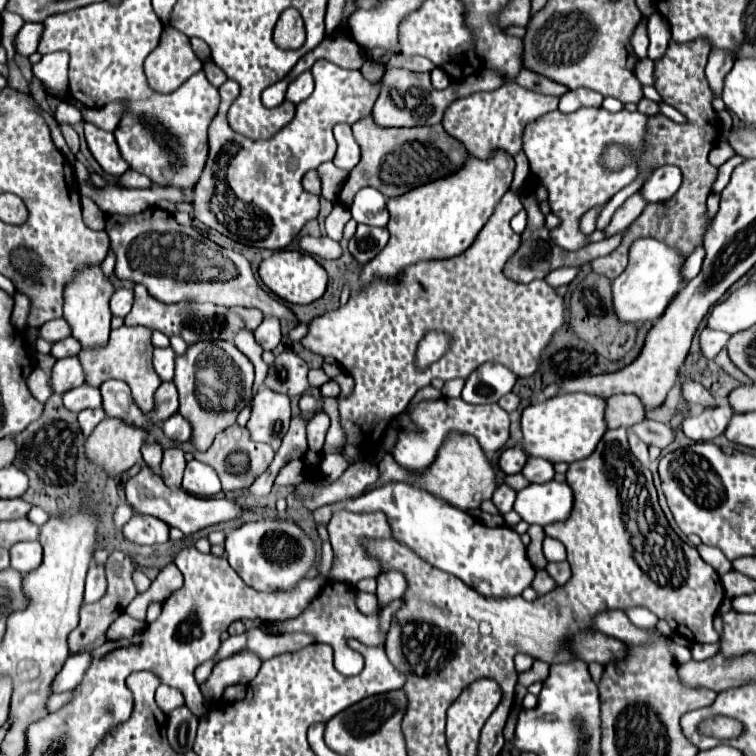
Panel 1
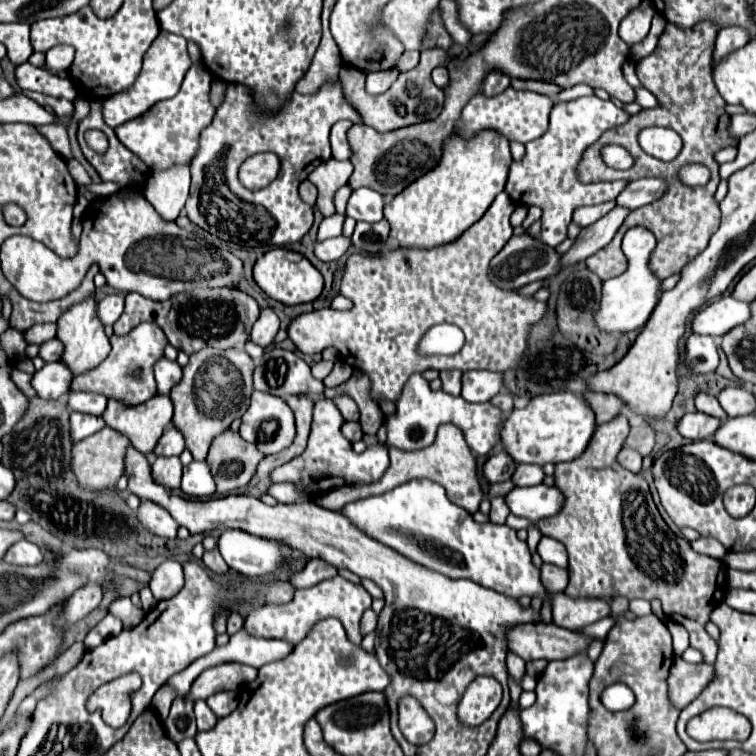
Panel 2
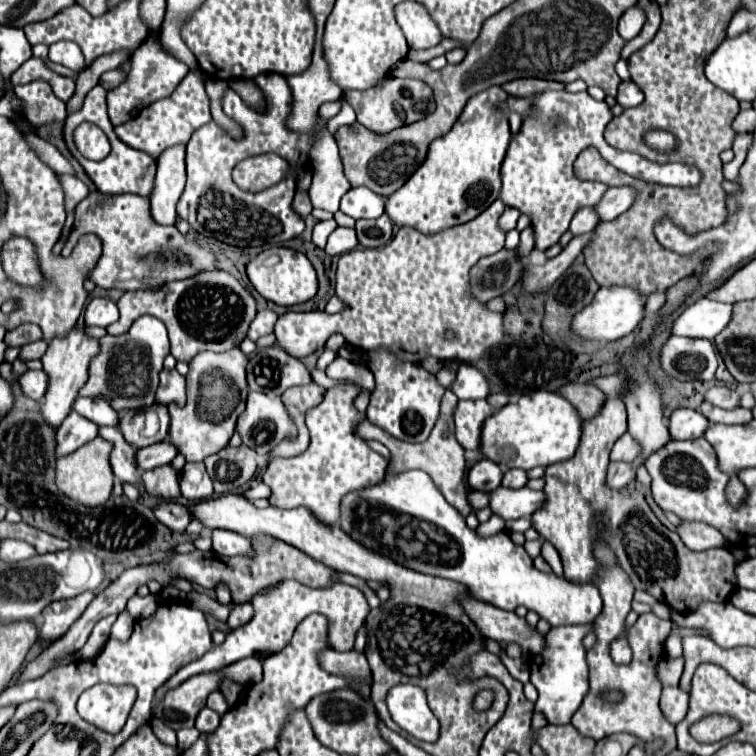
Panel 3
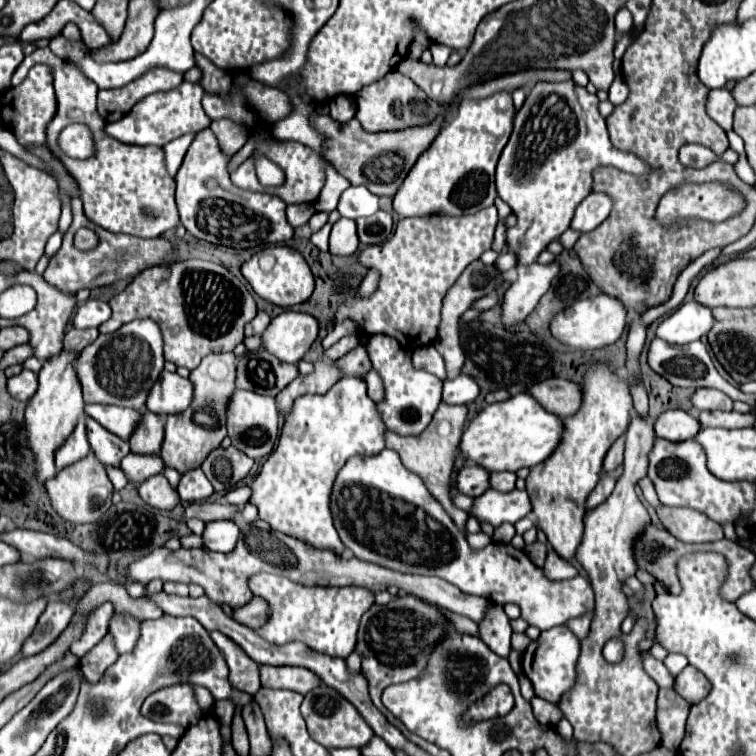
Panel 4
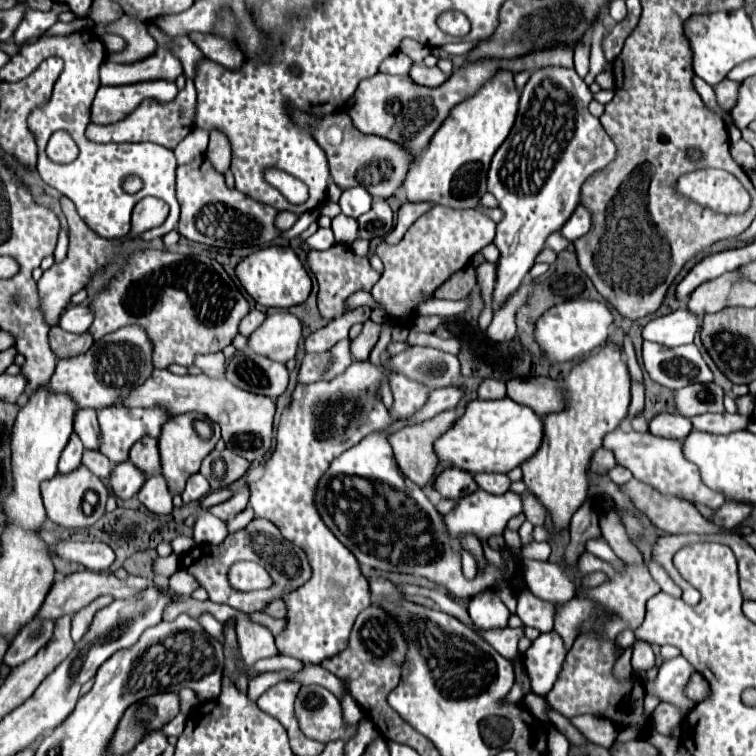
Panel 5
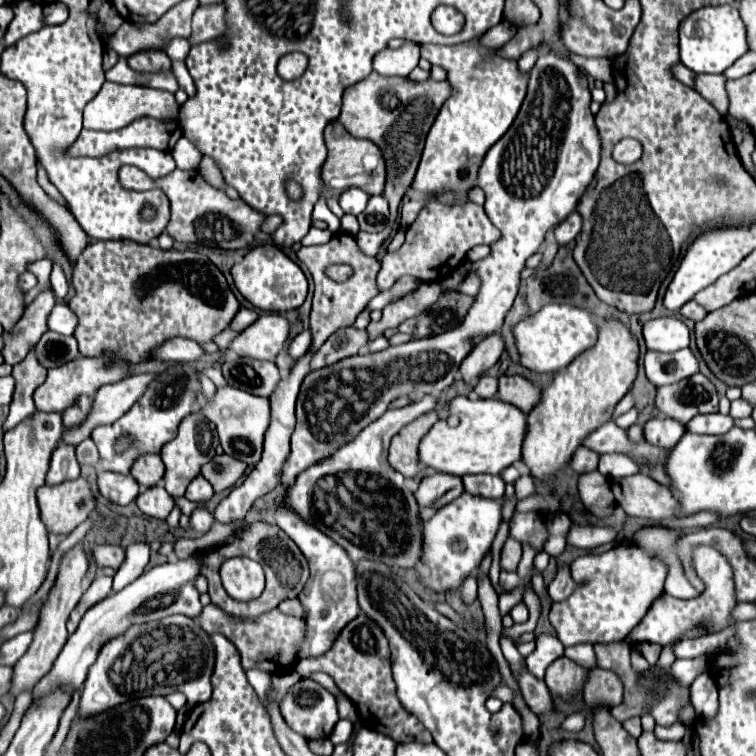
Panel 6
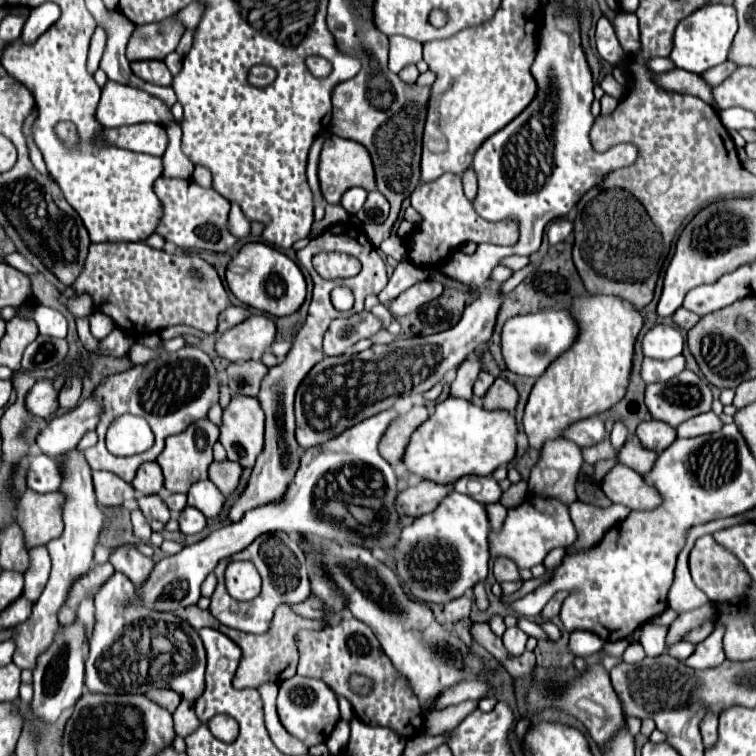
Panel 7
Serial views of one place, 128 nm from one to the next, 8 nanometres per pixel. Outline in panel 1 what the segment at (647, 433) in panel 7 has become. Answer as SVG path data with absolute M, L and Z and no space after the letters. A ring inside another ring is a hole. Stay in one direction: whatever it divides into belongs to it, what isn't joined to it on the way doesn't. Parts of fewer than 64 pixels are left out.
M722 402L712 408L704 408L696 416L688 416L682 422L682 430L688 438L702 442L702 440L714 440L716 436L724 434L726 426L730 424L734 416L734 410L728 402Z

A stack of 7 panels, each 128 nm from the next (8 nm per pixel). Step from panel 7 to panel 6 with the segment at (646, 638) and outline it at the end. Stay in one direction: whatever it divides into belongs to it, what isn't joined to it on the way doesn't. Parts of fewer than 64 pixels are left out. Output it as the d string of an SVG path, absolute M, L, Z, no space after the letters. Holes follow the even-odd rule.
M648 642L642 644L642 656L648 660L650 666L656 664L656 660L658 660L658 656L660 656L660 650L662 650L662 648L660 648L658 644L648 644Z

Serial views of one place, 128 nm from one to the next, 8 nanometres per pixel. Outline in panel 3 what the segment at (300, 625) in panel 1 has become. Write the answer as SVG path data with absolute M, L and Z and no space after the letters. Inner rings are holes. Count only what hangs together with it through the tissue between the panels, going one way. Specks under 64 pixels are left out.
M286 580L278 583L276 590L272 590L270 594L266 596L256 596L252 600L252 606L254 606L254 616L248 624L232 630L224 644L220 646L214 646L210 648L202 658L190 662L188 666L180 668L164 686L160 686L154 694L154 710L162 704L164 696L174 690L176 686L180 686L184 680L188 680L190 676L194 674L200 674L200 672L212 672L212 670L220 670L232 662L238 662L242 658L248 658L252 656L254 652L260 652L260 650L272 650L272 652L280 652L282 648L288 646L288 642L292 640L292 634L296 630L296 626L310 614L318 612L318 614L324 614L328 616L328 620L332 620L332 628L330 634L328 634L328 640L332 640L332 648L338 650L338 652L346 652L348 648L354 648L354 636L358 632L358 628L364 624L368 612L370 612L370 606L366 602L366 596L362 590L344 584L341 582L335 583L328 588L310 588L297 581Z

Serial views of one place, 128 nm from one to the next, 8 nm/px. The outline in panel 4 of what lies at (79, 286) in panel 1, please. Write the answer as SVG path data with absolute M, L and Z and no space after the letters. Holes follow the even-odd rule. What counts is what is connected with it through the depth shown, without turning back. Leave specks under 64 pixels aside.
M62 350L60 354L44 360L42 370L38 374L38 390L32 396L30 404L26 406L26 428L28 428L28 442L32 452L36 452L36 466L40 482L46 482L56 474L54 466L54 452L56 448L68 438L76 420L84 414L84 400L82 400L82 384L74 370L74 362L78 352Z

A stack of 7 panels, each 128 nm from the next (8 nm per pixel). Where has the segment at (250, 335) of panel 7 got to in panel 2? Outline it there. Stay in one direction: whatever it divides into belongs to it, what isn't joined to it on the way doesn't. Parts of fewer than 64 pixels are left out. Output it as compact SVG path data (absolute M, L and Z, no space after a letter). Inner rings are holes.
M500 192L488 212L472 226L456 244L448 244L444 248L430 248L430 250L392 250L384 256L368 258L354 254L348 258L346 272L342 278L340 294L352 300L350 310L314 310L308 314L300 314L296 320L292 320L288 328L290 340L296 344L296 348L304 354L318 354L326 348L336 348L342 356L342 360L352 364L356 370L362 370L370 378L370 398L380 404L380 400L396 402L402 394L402 388L412 372L426 372L426 370L460 370L468 372L474 368L486 368L496 372L506 372L512 368L518 368L524 352L528 348L528 336L530 328L538 324L548 314L548 304L536 300L534 296L520 294L518 290L504 290L498 288L490 278L490 260L506 246L506 242L512 238L512 224L510 216L514 212L516 204L510 200L506 192ZM434 324L456 324L464 336L464 348L458 354L452 356L430 356L420 358L416 356L416 346L420 338L426 334L426 330Z

